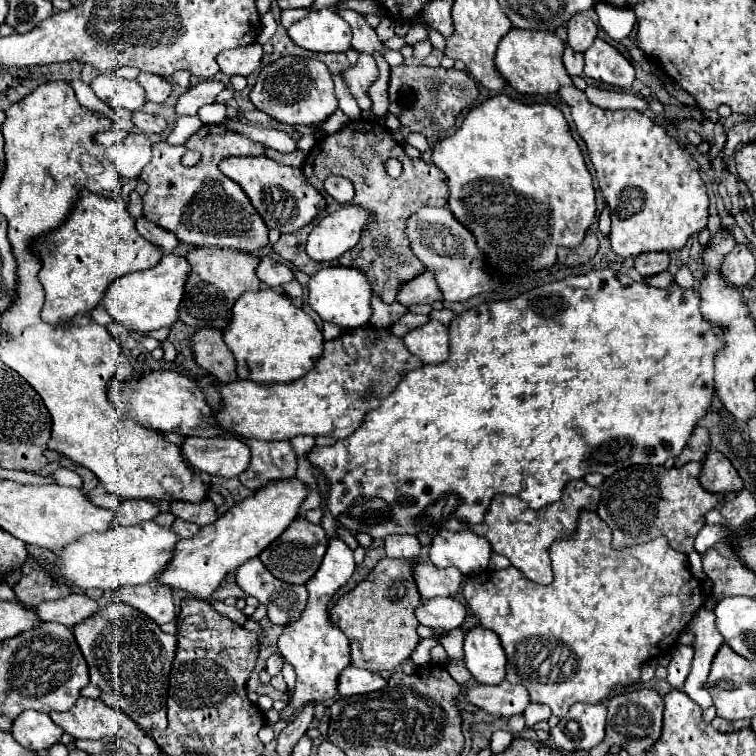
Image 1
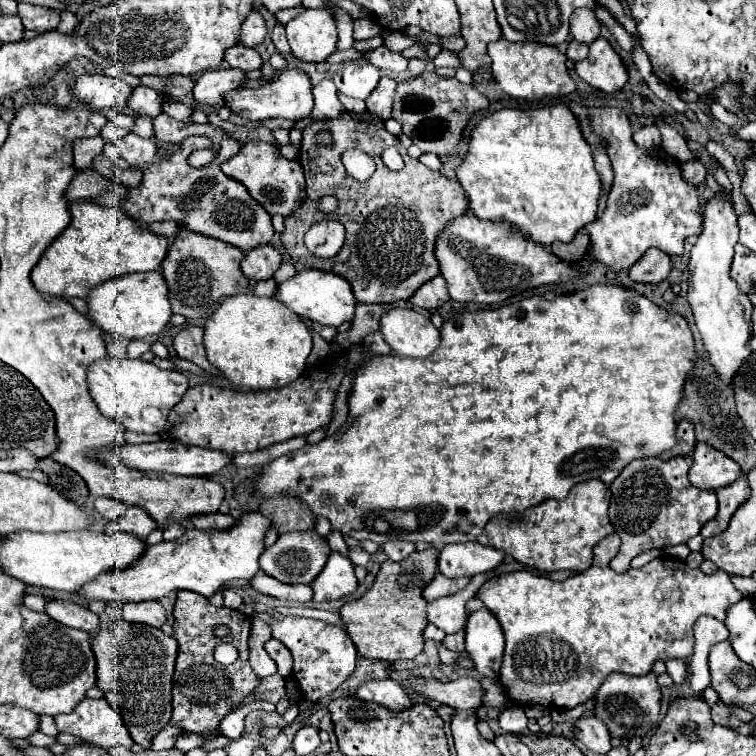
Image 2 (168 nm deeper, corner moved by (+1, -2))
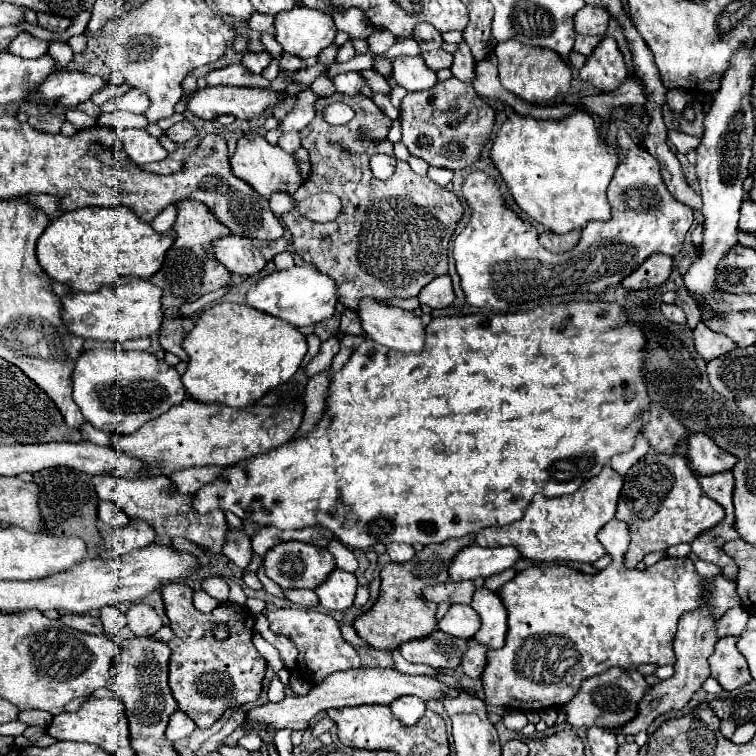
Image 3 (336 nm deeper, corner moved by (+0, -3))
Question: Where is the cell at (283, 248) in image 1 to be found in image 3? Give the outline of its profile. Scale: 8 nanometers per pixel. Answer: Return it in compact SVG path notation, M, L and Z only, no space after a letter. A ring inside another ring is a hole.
M334 94L322 98L316 110L316 118L300 132L302 146L310 154L312 172L294 200L304 200L318 190L340 190L342 214L334 222L316 224L296 208L286 212L282 220L292 234L296 254L336 280L340 302L350 310L358 310L364 298L416 298L428 282L448 272L448 242L464 216L460 198L452 190L434 184L428 176L412 172L408 162L396 162L396 172L388 180L374 178L370 158L374 154L394 156L394 148L386 138L392 122L372 98ZM332 102L348 104L356 116L344 126L330 126L322 110ZM370 138L380 140L380 144L370 142ZM374 244L380 248L374 248Z

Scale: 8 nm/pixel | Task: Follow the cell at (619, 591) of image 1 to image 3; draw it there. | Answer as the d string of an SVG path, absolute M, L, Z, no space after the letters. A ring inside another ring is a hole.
M616 518L598 532L598 540L612 556L612 562L604 570L596 574L585 574L566 566L530 566L518 572L498 590L498 596L508 610L508 634L506 646L502 650L486 654L488 662L482 672L482 682L488 704L500 708L520 708L522 704L536 702L542 708L556 708L564 706L578 694L582 680L602 674L612 666L632 670L640 664L674 664L676 658L672 642L678 620L684 612L710 606L714 618L720 620L730 608L740 606L736 582L728 580L723 574L711 582L710 596L706 596L706 580L702 580L702 576L696 572L690 558L666 558L644 570L624 568L622 560L630 544L629 528Z

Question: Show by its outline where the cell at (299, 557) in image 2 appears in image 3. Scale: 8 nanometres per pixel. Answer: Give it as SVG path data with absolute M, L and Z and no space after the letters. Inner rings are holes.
M282 542L274 548L270 548L264 556L264 572L270 580L274 580L282 590L294 590L294 588L310 588L314 590L320 586L328 574L336 568L334 556L326 548L318 548L314 544L306 542Z

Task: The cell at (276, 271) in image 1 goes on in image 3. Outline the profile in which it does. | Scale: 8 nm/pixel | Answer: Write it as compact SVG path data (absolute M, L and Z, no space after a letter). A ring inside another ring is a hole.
M228 236L214 242L218 260L230 268L232 274L254 276L258 274L276 254L286 252L288 242L284 238L268 242L258 238L240 238Z

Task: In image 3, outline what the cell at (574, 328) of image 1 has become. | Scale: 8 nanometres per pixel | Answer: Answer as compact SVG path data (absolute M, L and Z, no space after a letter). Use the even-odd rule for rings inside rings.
M580 300L580 302L566 302L566 304L542 304L534 310L526 310L524 312L512 312L512 314L468 314L468 316L440 316L440 318L434 318L428 326L426 326L426 346L424 346L424 352L418 352L418 354L402 354L402 352L396 352L392 348L384 348L382 344L376 344L374 340L364 340L360 342L350 360L344 364L344 368L340 372L334 374L330 386L328 386L328 410L324 412L324 420L327 420L327 432L324 427L316 426L316 430L312 434L308 434L308 438L298 438L294 442L286 442L282 444L280 448L274 448L266 454L260 454L256 458L248 458L248 460L242 460L238 464L234 464L232 468L224 470L220 478L214 480L214 484L210 486L204 486L200 488L200 492L196 492L196 498L194 498L194 508L198 512L210 512L214 508L222 508L222 510L230 510L234 512L238 518L242 520L252 520L256 524L272 524L280 530L294 530L294 528L306 528L306 526L324 526L328 530L332 530L338 540L350 548L356 548L356 550L368 550L372 548L374 544L382 542L382 544L390 544L390 542L406 542L406 544L416 544L420 542L422 546L428 546L432 542L444 542L444 540L450 540L450 538L462 538L462 536L470 536L474 540L474 534L480 530L480 528L486 528L486 526L510 526L518 520L522 520L524 516L524 508L530 504L530 500L534 498L534 494L542 494L542 496L564 496L564 494L572 494L576 492L586 480L598 476L602 472L604 466L608 466L610 458L616 456L616 454L622 454L622 452L628 452L638 434L644 432L644 424L646 424L646 418L648 418L648 412L650 412L650 396L648 396L648 382L646 382L646 376L644 376L644 356L646 356L646 350L648 348L648 338L646 338L646 332L628 316L628 310L622 306L622 304L616 304L616 302L600 302L600 300Z

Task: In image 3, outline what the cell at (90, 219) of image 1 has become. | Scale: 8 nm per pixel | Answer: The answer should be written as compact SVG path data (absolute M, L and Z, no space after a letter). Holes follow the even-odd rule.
M94 208L64 212L38 240L38 262L44 272L76 292L94 292L100 286L114 284L120 276L150 278L162 268L166 250L172 246L172 234L158 234L150 224L144 224L132 210L118 208Z

